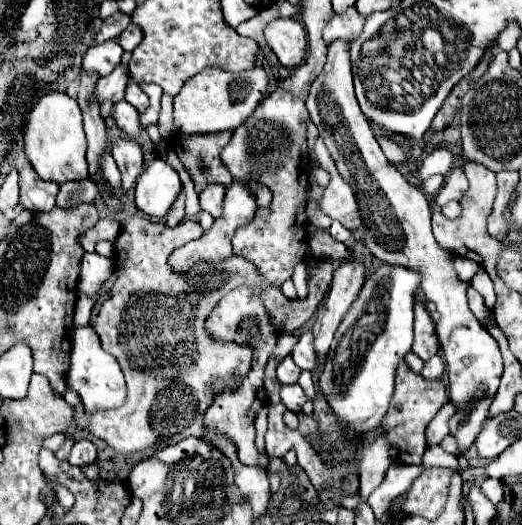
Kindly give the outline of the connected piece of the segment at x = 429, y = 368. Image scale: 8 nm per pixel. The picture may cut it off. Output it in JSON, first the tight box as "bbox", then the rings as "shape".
{"bbox":[421,356,445,378],"shape":[[[433,356],[431,360],[425,362],[423,370],[421,370],[421,376],[423,378],[441,378],[443,376],[443,370],[445,370],[445,364],[439,356]]]}

